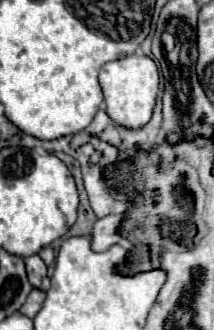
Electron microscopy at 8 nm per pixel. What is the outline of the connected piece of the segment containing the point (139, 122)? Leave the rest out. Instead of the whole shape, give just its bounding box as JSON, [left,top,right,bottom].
[100,54,160,130]

